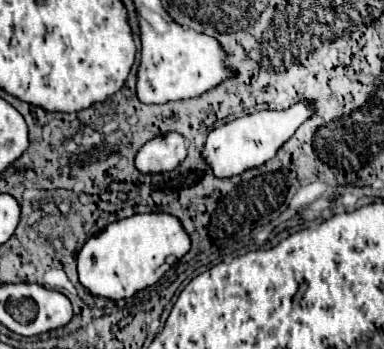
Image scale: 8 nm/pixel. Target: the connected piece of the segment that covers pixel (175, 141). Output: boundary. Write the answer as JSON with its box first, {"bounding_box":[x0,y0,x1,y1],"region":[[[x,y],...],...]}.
{"bounding_box":[136,132,186,172],"region":[[[178,132],[156,136],[136,154],[140,172],[170,172],[186,158],[186,140]]]}

